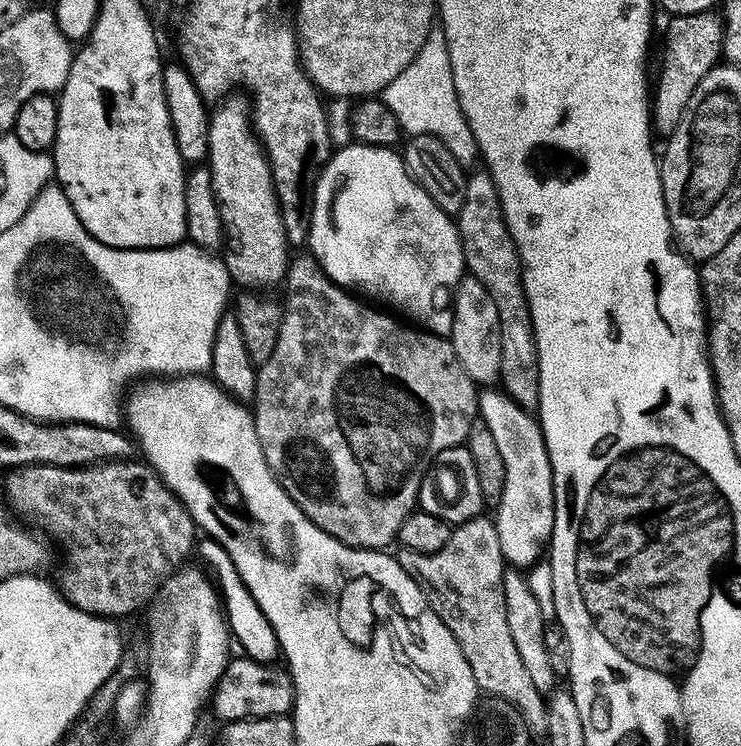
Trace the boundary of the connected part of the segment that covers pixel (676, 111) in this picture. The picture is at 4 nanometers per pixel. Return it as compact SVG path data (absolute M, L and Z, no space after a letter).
M715 11L695 12L672 16L664 28L664 57L660 60L660 73L654 76L654 91L650 96L652 127L667 138L682 122L686 102L698 90L698 82L721 63L724 50L724 21Z

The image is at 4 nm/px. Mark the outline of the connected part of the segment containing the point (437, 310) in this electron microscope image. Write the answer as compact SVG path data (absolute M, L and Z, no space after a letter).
M351 142L333 151L312 189L307 247L335 284L357 293L365 292L373 296L368 297L373 301L389 304L384 305L389 309L397 308L392 310L436 336L450 336L452 299L460 280L466 275L460 231L456 229L453 217L443 212L438 202L434 202L434 198L430 198L430 194L426 194L423 186L410 175L399 151L359 142Z

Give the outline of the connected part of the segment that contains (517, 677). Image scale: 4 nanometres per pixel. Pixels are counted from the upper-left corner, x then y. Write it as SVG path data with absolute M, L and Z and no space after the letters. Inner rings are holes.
M481 514L453 527L450 542L434 554L418 554L409 548L400 548L395 558L402 570L419 584L450 634L458 638L458 646L462 646L462 654L466 662L470 662L470 670L474 670L477 689L514 705L529 729L540 730L546 722L546 696L530 682L530 674L526 666L522 666L514 638L510 638L504 597L506 561L502 542L498 542L496 521L486 517Z

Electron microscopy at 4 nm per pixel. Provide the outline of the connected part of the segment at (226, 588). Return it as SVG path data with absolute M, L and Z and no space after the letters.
M208 537L199 541L197 553L199 559L205 563L213 574L222 599L225 619L228 621L229 633L235 640L235 643L237 640L241 647L240 650L248 656L249 659L262 661L264 663L273 663L280 654L277 636L274 634L273 627L270 626L269 620L262 614L261 608L254 602L253 596L249 594L245 583L242 582L237 567L234 566L234 562L230 559L230 554L226 552L220 543Z

